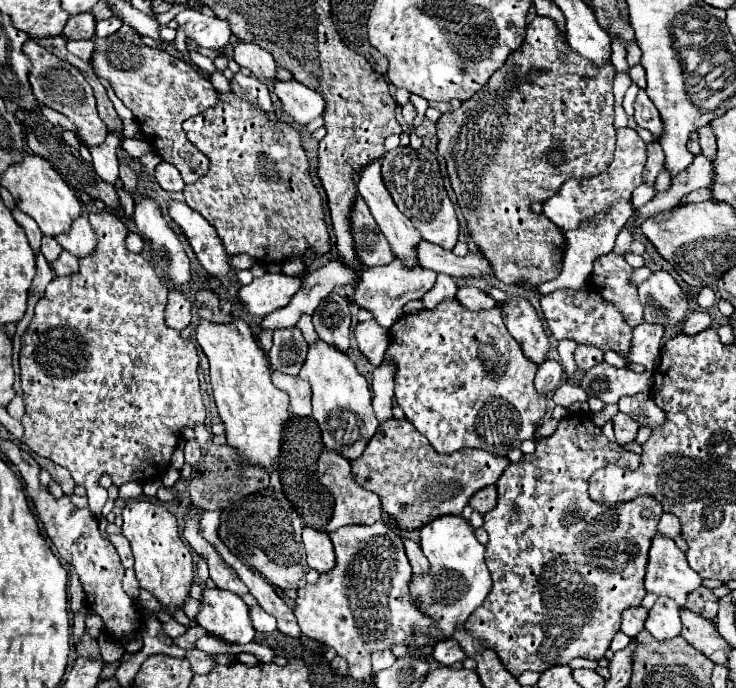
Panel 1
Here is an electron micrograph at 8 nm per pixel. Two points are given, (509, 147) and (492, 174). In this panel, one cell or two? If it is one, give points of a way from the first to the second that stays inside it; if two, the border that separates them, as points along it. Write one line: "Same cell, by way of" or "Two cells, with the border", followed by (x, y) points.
Same cell, by way of (497, 171)

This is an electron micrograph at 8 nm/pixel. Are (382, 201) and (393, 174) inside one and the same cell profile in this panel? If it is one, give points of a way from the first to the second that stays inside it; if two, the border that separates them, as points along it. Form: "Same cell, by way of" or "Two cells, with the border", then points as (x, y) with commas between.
Two cells, with the border (380, 160), (381, 175), (386, 190), (392, 196), (392, 200), (396, 203), (398, 210), (412, 221), (412, 224), (420, 232), (423, 239)

